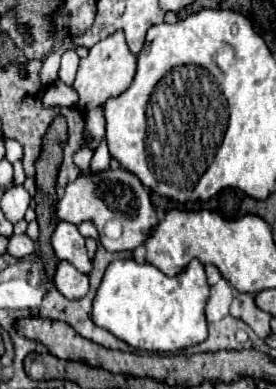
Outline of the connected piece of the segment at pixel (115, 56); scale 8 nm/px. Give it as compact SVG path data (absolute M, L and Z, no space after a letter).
M116 31L114 35L102 39L100 43L96 43L86 59L80 59L80 67L76 73L76 79L72 83L72 87L78 91L80 101L78 101L78 109L80 111L88 111L94 107L102 107L108 99L122 95L136 73L136 57L130 53L126 41L124 41L124 33Z

